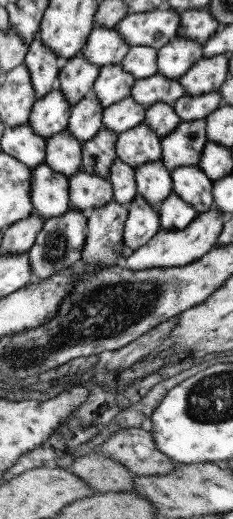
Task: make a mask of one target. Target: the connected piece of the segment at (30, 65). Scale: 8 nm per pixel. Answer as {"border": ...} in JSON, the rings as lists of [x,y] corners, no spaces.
{"border":[[[35,34],[35,38],[28,44],[22,65],[29,72],[36,99],[43,98],[51,88],[55,88],[53,82],[58,78],[61,62],[47,46],[41,44],[39,34]]]}

